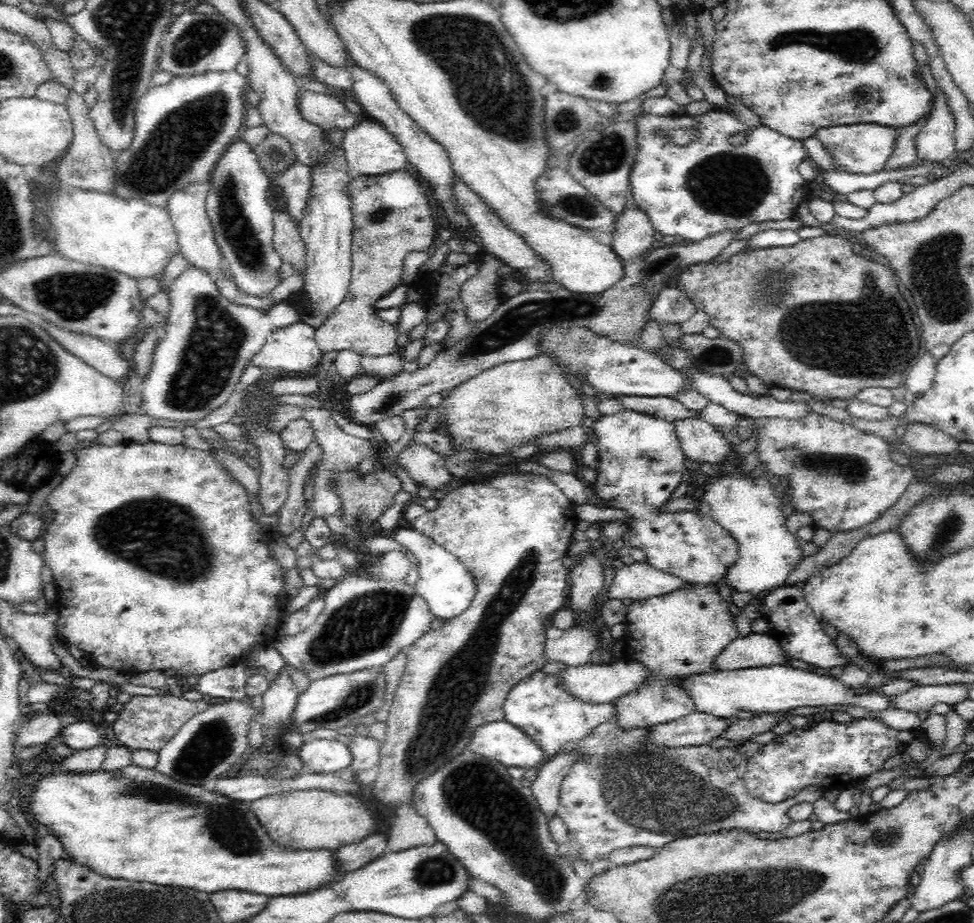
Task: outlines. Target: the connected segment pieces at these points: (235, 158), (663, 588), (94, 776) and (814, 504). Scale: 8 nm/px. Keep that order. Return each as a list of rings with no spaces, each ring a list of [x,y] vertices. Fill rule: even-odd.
[[[244,124],[238,128],[238,134],[212,167],[205,207],[215,232],[215,241],[238,289],[244,295],[267,297],[280,283],[276,272],[282,259],[271,243],[275,210],[271,209],[266,195],[271,182],[259,165],[252,145],[243,138],[246,130]]]
[[[647,561],[618,566],[612,583],[605,588],[609,599],[636,602],[678,590],[686,583],[677,576],[656,570]]]
[[[130,764],[116,771],[55,771],[38,779],[30,791],[27,811],[55,836],[67,858],[106,878],[186,886],[200,892],[242,890],[266,895],[298,895],[330,884],[339,875],[332,851],[287,849],[272,842],[247,802],[236,802],[202,786],[178,782],[158,772]]]
[[[817,413],[796,422],[782,418],[743,418],[738,424],[738,435],[744,440],[754,430],[759,442],[759,462],[766,466],[767,474],[787,476],[790,481],[793,510],[810,514],[814,518],[812,526],[832,533],[874,522],[904,494],[915,477],[909,466],[890,459],[887,440]]]

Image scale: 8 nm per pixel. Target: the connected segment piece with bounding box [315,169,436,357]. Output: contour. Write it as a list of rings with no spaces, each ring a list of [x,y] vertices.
[[[406,169],[376,176],[358,175],[350,181],[349,197],[353,224],[350,285],[346,297],[340,300],[334,311],[327,315],[326,321],[317,329],[315,336],[318,348],[324,353],[352,349],[360,353],[362,357],[395,354],[401,351],[395,344],[398,333],[390,322],[377,318],[373,314],[375,308],[372,304],[390,294],[401,284],[402,263],[408,252],[431,248],[430,245],[436,234],[434,229],[436,224],[432,219],[432,211],[420,183]]]

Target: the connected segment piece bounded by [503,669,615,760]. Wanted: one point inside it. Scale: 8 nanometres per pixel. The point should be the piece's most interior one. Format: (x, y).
(539, 705)

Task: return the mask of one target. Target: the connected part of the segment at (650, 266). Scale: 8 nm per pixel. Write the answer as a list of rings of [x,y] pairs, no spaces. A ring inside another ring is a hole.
[[[718,233],[687,246],[668,246],[658,250],[653,248],[643,258],[628,262],[623,270],[624,276],[600,294],[578,294],[560,287],[554,292],[524,291],[506,298],[497,310],[470,332],[466,340],[448,352],[440,352],[428,366],[411,373],[402,371],[397,377],[380,380],[372,390],[364,394],[351,396],[350,411],[346,417],[351,424],[368,427],[406,410],[423,407],[430,394],[448,392],[493,366],[546,354],[540,340],[550,330],[580,328],[616,343],[632,342],[649,321],[649,310],[655,295],[667,286],[671,278],[690,265],[706,263],[718,256],[731,243],[735,233]]]

